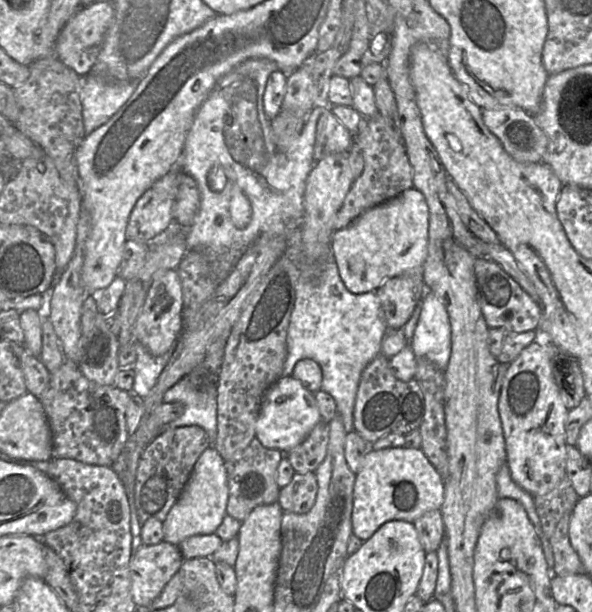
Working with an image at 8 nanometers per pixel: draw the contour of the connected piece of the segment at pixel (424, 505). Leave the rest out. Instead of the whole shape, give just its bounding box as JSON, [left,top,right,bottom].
[352,447,444,541]

